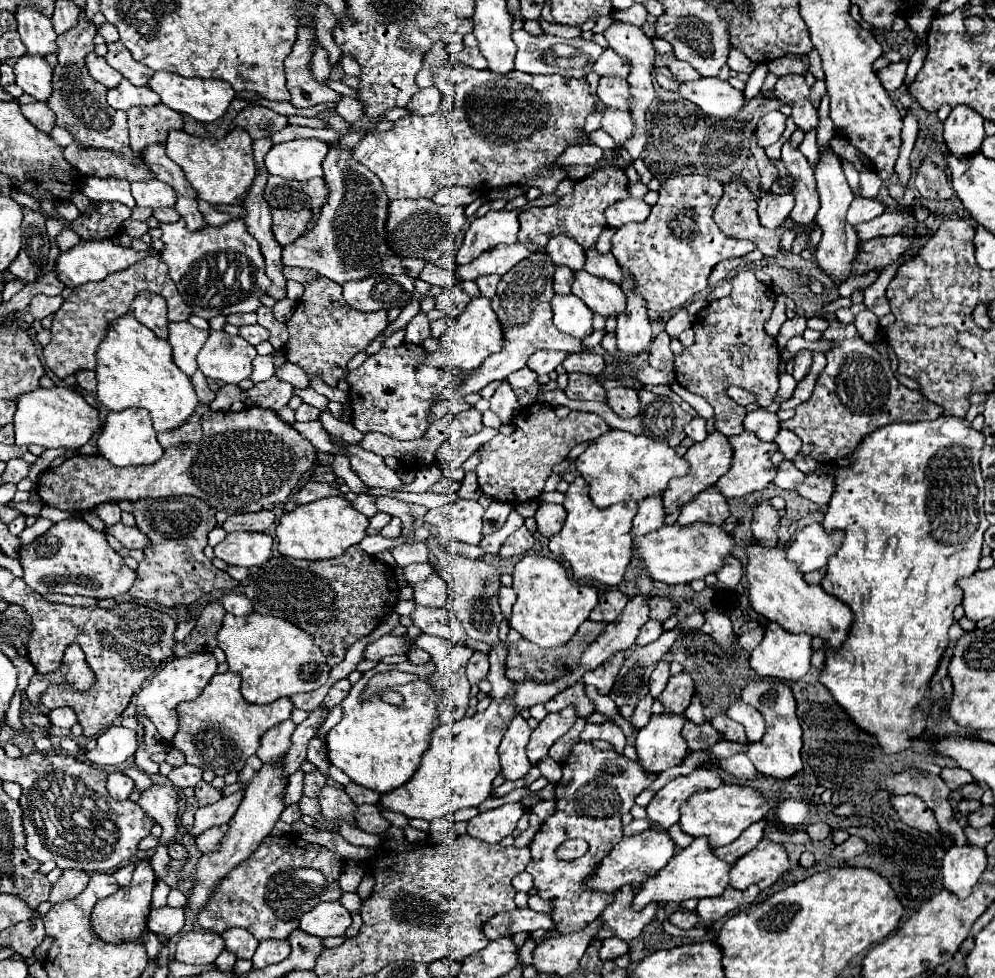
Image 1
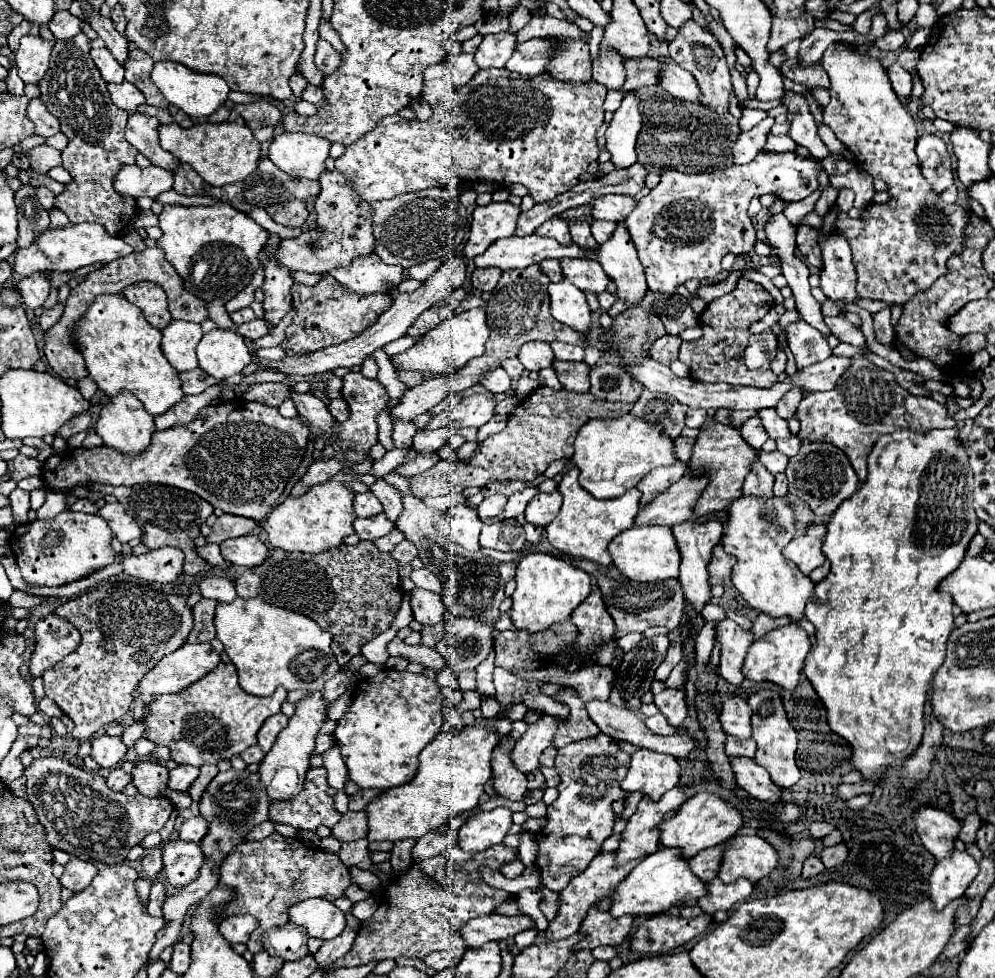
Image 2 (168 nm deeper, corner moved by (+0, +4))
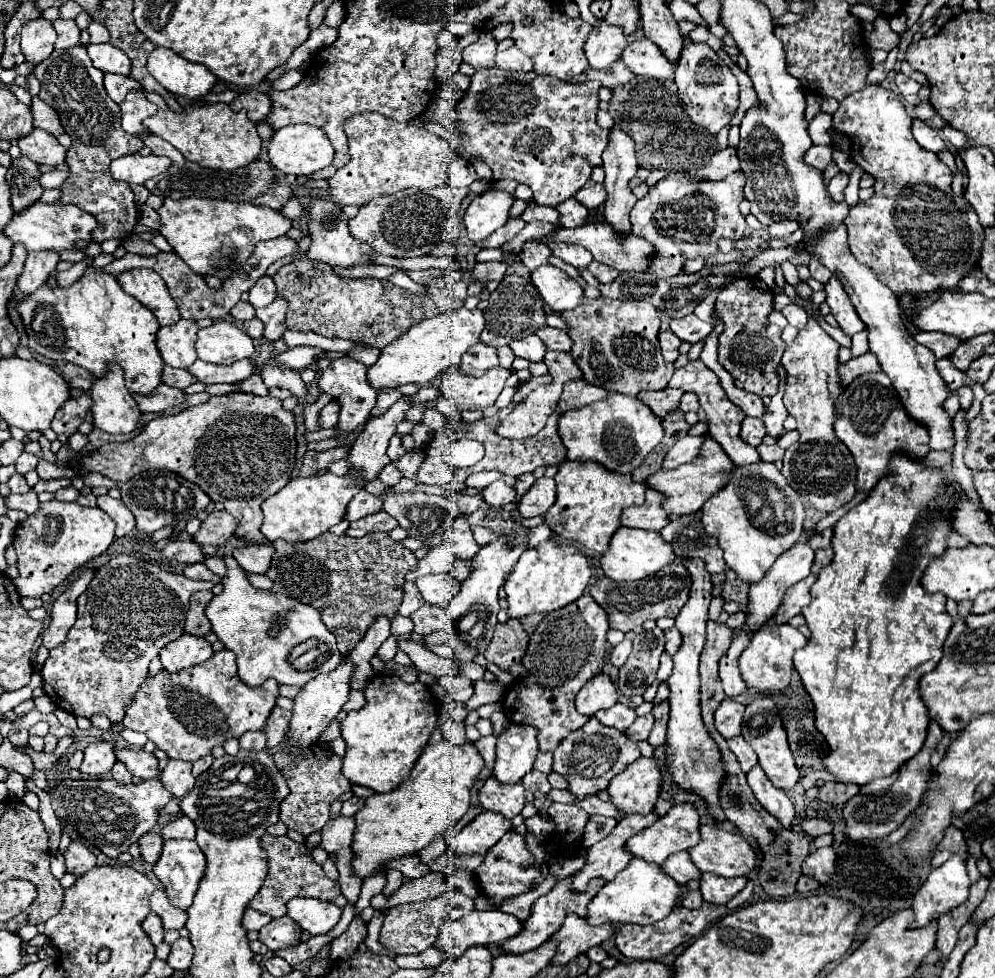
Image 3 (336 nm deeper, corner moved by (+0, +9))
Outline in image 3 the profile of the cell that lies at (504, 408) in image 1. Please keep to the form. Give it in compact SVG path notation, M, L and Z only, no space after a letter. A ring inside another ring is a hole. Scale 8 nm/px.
M478 344L474 346L474 350L468 350L464 356L462 356L462 364L460 364L460 370L468 376L482 376L486 370L498 366L498 356L496 356L496 350L490 348L490 346L484 346L484 344Z

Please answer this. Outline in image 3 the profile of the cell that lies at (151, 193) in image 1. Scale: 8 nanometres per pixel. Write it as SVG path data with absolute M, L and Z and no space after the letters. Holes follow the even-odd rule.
M132 154L132 156L122 156L118 160L112 162L110 166L110 174L116 180L128 182L128 184L144 184L146 180L164 174L170 168L170 158L164 156L140 156L140 154Z

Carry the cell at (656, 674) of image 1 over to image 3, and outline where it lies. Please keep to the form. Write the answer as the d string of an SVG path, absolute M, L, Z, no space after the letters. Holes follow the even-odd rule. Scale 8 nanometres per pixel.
M670 628L664 634L666 634L666 654L674 656L680 648L680 632L678 632L678 628Z

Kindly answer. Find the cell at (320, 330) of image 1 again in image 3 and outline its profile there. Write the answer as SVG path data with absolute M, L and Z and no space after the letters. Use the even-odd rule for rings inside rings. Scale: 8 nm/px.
M300 258L282 266L274 274L274 282L278 286L278 296L288 300L288 330L366 342L376 348L388 346L411 326L426 318L464 306L464 300L454 296L452 286L444 278L432 280L426 286L426 296L414 296L390 282L376 278L340 278L330 266L310 258Z

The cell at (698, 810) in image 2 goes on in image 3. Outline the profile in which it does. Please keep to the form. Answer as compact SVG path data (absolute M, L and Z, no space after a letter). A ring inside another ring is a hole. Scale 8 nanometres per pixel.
M684 802L684 804L676 804L668 810L666 816L662 816L656 824L640 830L636 836L632 836L626 842L628 852L632 852L634 856L646 858L646 862L654 862L654 864L662 864L668 856L680 852L680 850L688 850L692 846L696 846L700 842L700 816L698 810L692 802Z

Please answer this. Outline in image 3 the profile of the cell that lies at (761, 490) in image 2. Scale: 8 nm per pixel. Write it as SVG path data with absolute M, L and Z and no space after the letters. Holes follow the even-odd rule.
M694 360L694 362L688 362L684 368L678 368L670 380L672 388L682 388L684 392L694 392L698 398L700 398L700 406L702 410L706 412L708 416L708 430L710 430L710 436L714 440L718 440L718 444L724 448L724 452L730 456L730 460L736 464L736 466L744 466L744 464L758 464L760 462L760 456L756 452L756 448L752 448L750 444L746 444L742 438L740 438L740 424L742 420L746 418L746 414L742 414L742 410L738 410L738 406L734 406L734 402L730 402L726 398L726 392L722 390L720 382L718 382L718 376L708 370L700 360Z

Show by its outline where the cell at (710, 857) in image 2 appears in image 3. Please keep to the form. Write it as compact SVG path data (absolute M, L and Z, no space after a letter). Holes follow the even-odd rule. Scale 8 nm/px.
M678 852L678 854L670 856L662 864L662 870L666 870L666 874L670 874L682 886L686 886L690 880L698 880L700 874L702 874L696 868L696 864L690 860L690 854L688 852Z

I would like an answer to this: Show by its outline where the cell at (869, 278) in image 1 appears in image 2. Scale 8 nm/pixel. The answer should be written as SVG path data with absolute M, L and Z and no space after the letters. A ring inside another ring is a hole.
M828 299L821 305L821 310L824 316L835 316L841 314L844 306L845 303L843 301Z

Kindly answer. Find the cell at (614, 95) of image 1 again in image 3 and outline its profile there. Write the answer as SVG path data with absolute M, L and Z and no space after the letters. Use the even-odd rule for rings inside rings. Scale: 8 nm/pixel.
M602 20L602 24L596 24L590 32L590 38L586 40L586 56L590 60L590 66L596 70L610 68L624 52L626 38L622 34L622 28L610 26Z

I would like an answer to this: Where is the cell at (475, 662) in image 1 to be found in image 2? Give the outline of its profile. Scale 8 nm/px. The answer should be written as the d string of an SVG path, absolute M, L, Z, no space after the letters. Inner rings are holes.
M462 671L462 673L458 673L456 681L458 681L460 691L472 691L472 689L476 689L476 673L474 671Z

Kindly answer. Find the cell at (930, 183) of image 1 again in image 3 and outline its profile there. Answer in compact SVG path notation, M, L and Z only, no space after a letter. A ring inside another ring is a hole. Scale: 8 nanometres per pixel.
M914 120L914 124L912 124L912 134L914 134L916 142L918 142L922 148L930 150L930 152L940 154L942 150L946 150L946 144L944 144L942 136L938 134L938 130L934 130L932 126L928 126L928 124L922 122L922 120Z

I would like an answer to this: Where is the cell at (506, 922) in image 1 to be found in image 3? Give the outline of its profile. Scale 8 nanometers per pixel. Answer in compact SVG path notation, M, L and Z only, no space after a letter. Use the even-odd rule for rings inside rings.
M474 910L454 922L444 922L436 946L446 952L448 958L462 956L470 946L496 944L514 938L522 930L522 922L506 912Z

